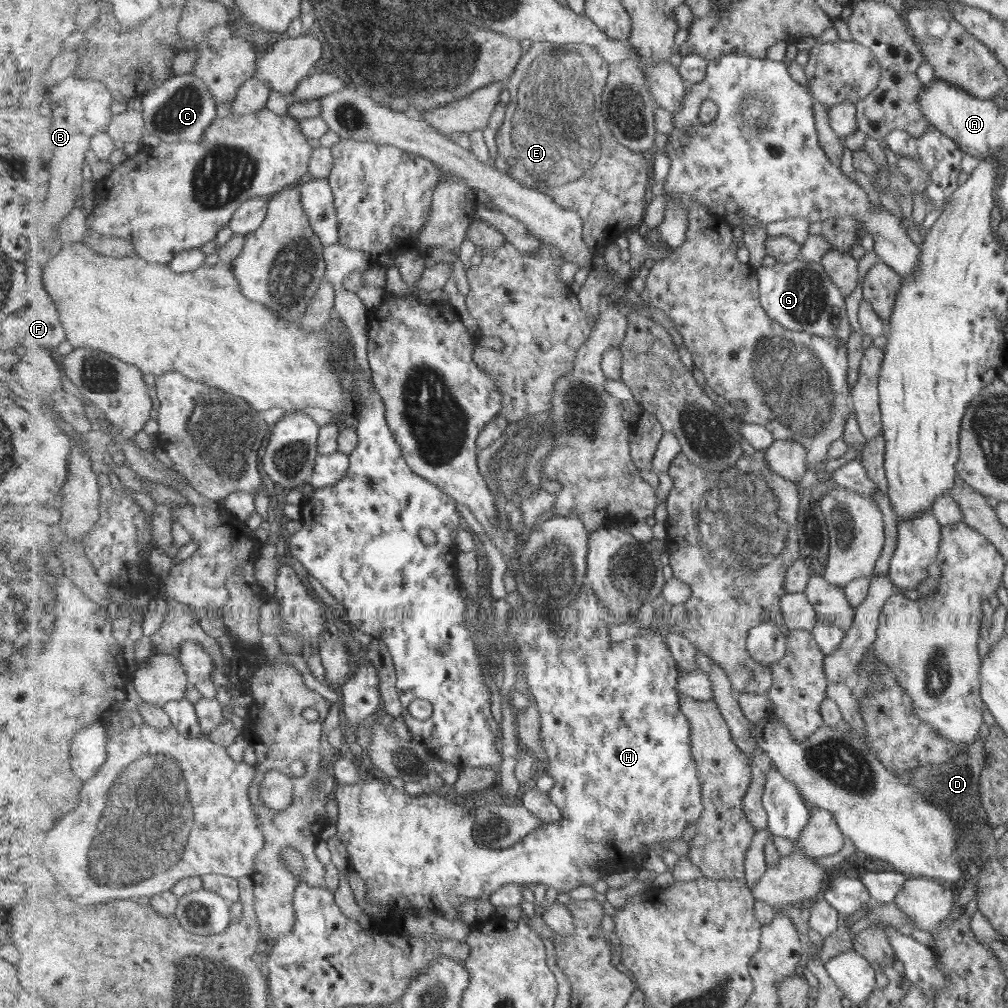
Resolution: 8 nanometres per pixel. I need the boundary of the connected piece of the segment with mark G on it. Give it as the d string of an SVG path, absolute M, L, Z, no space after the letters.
M800 256L788 263L765 264L757 272L760 277L760 299L763 308L773 320L781 323L785 328L792 328L799 332L809 332L809 334L815 336L842 339L846 342L853 336L853 325L847 318L847 304L845 304L844 293L833 283L822 261L809 261Z

